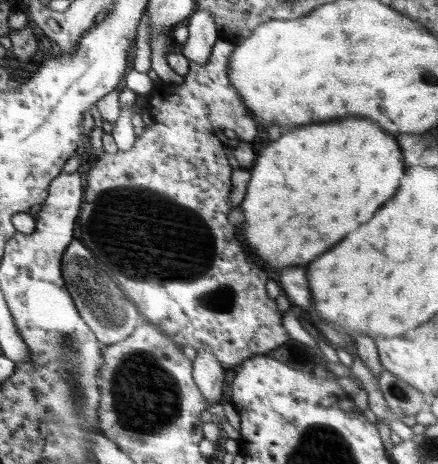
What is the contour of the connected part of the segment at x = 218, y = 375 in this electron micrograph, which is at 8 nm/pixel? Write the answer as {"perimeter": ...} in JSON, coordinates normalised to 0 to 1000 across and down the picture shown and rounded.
{"perimeter":[[[463,754],[450,763],[441,808],[450,834],[457,834],[468,860],[475,860],[475,877],[500,871],[509,849],[514,795],[500,784],[486,754]]]}

